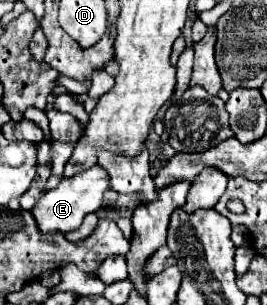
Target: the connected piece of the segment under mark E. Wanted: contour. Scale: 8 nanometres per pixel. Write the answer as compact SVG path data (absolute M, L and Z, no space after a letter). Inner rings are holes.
M95 165L91 169L87 169L85 173L79 173L71 179L61 179L61 183L51 189L45 191L43 197L37 201L37 205L31 209L33 219L37 219L37 227L49 235L49 233L69 233L79 229L81 221L85 215L95 213L101 207L101 199L105 189L109 187L109 175L101 165Z

